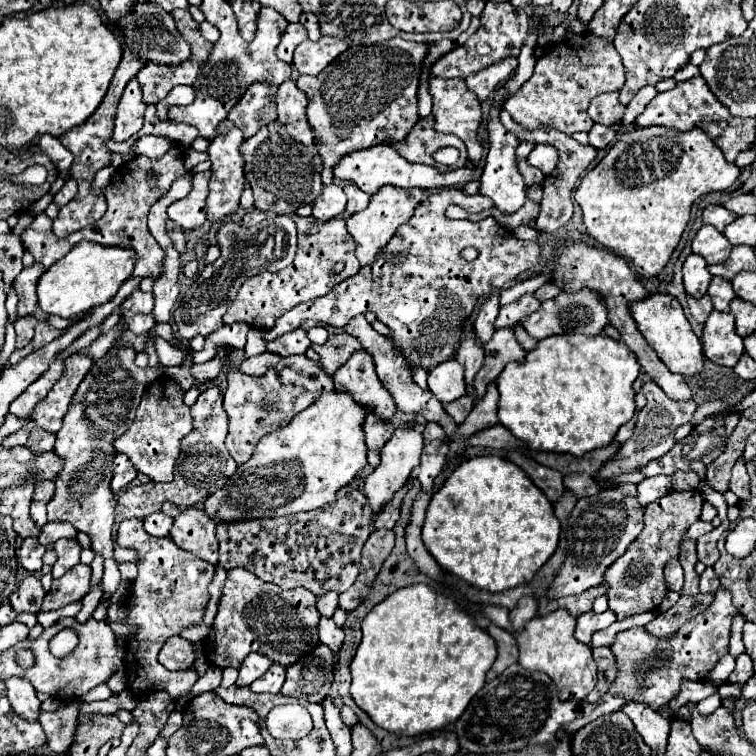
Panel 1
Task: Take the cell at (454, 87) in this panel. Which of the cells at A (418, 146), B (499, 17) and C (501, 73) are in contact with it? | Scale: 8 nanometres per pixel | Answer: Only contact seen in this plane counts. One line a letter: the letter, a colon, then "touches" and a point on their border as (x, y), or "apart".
A: touches (450, 134)
B: touches (448, 77)
C: touches (472, 91)

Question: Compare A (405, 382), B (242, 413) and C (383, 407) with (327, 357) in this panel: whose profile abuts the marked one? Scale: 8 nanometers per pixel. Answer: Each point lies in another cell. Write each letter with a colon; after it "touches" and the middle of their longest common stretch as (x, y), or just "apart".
A: touches (350, 335)
B: touches (323, 369)
C: touches (347, 359)

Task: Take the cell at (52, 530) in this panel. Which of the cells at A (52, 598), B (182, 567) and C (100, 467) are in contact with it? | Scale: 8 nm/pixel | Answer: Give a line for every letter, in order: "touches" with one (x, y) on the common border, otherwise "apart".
A: apart
B: apart
C: touches (65, 521)

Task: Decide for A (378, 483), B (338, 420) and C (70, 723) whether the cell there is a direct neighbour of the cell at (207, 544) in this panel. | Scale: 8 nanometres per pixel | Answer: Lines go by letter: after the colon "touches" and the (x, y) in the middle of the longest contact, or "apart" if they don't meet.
A: apart
B: touches (209, 515)
C: apart

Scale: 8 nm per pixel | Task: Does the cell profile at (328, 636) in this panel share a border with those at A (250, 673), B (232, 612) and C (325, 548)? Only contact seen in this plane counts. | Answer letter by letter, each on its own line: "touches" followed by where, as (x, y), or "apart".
A: apart
B: touches (317, 630)
C: apart

